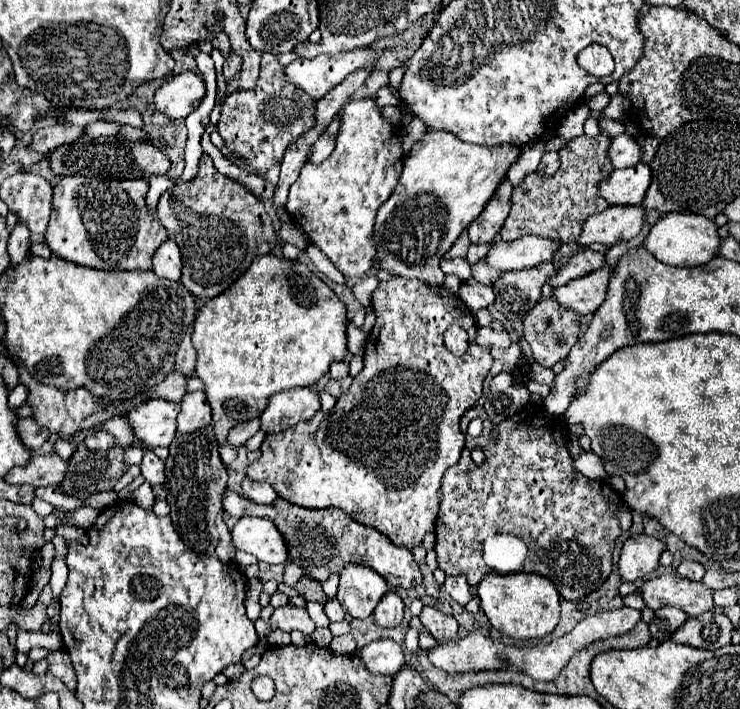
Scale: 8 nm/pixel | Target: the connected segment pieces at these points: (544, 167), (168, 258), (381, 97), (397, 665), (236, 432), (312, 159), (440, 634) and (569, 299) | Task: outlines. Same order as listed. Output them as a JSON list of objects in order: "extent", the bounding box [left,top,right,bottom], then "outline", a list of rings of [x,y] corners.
[{"extent":[539,151,561,175],"outline":[[[547,151],[543,157],[541,157],[541,163],[539,163],[539,173],[541,175],[551,175],[559,169],[561,161],[559,161],[559,153],[557,151]]]},{"extent":[153,241,181,281],"outline":[[[165,241],[153,257],[153,273],[169,281],[179,281],[181,277],[181,251],[175,241]]]},{"extent":[377,87,401,107],"outline":[[[383,87],[377,91],[377,105],[379,107],[385,107],[385,105],[399,105],[401,103],[401,95],[399,95],[399,89],[393,89],[393,87]]]},{"extent":[359,639,405,675],"outline":[[[379,639],[363,647],[359,659],[365,661],[371,673],[379,675],[395,675],[399,669],[405,667],[403,647],[393,639]]]},{"extent":[227,417,261,447],"outline":[[[255,417],[255,419],[249,419],[249,421],[243,421],[243,423],[235,425],[235,427],[231,429],[231,433],[229,433],[227,439],[229,439],[231,445],[239,447],[239,445],[243,445],[247,439],[251,439],[259,429],[261,429],[261,419]]]},{"extent":[307,115,341,165],"outline":[[[335,115],[333,121],[325,127],[325,131],[319,135],[319,139],[311,145],[307,163],[319,165],[319,163],[323,163],[323,161],[333,153],[333,149],[335,149],[335,141],[337,141],[337,133],[339,133],[339,127],[341,127],[341,117]]]},{"extent":[419,607,459,643],"outline":[[[423,607],[419,619],[425,625],[425,629],[435,637],[435,641],[447,643],[447,641],[455,641],[457,639],[459,625],[457,625],[455,617],[445,615],[439,609],[435,609],[435,607]]]},{"extent":[553,267,613,315],"outline":[[[601,267],[563,287],[555,287],[553,297],[555,301],[559,301],[559,305],[577,309],[579,315],[595,313],[605,301],[611,275],[613,275],[613,267]]]}]

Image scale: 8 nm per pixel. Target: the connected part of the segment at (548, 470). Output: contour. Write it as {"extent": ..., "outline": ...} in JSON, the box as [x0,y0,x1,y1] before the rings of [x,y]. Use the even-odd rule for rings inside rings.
{"extent":[435,405,631,601],"outline":[[[525,405],[517,415],[511,417],[511,421],[501,423],[499,443],[493,443],[489,437],[491,421],[483,417],[483,433],[479,437],[471,437],[467,433],[469,421],[477,419],[479,411],[473,407],[461,417],[461,431],[467,439],[467,445],[461,453],[461,459],[455,467],[451,467],[443,477],[443,497],[435,527],[435,551],[439,567],[447,575],[463,575],[467,577],[471,591],[475,593],[475,587],[479,585],[481,577],[491,573],[491,569],[485,565],[481,557],[481,545],[489,535],[495,533],[509,533],[525,543],[537,543],[537,565],[543,565],[543,571],[535,571],[551,579],[567,601],[575,601],[579,597],[585,597],[587,593],[595,591],[611,573],[611,553],[615,547],[615,539],[631,527],[631,511],[627,509],[625,501],[617,491],[611,489],[607,481],[593,481],[573,467],[573,455],[567,449],[569,441],[569,429],[565,427],[561,417],[551,417],[545,413],[541,405]],[[475,447],[485,449],[485,465],[477,467],[471,461],[471,451]]]}

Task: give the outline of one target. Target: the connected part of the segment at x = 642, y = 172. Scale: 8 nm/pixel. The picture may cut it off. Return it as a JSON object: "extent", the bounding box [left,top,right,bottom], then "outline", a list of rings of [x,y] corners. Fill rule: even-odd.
{"extent":[599,163,651,205],"outline":[[[639,163],[627,169],[615,169],[599,187],[609,205],[641,205],[649,185],[651,167]]]}

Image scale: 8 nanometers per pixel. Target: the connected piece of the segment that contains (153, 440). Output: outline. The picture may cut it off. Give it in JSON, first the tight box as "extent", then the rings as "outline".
{"extent":[127,399,179,449],"outline":[[[149,399],[147,403],[139,405],[137,409],[133,409],[127,417],[129,417],[129,423],[133,427],[133,433],[135,437],[149,449],[157,447],[157,445],[169,445],[177,433],[177,419],[179,415],[179,405],[177,403],[171,403],[171,401],[165,401],[165,399]]]}

